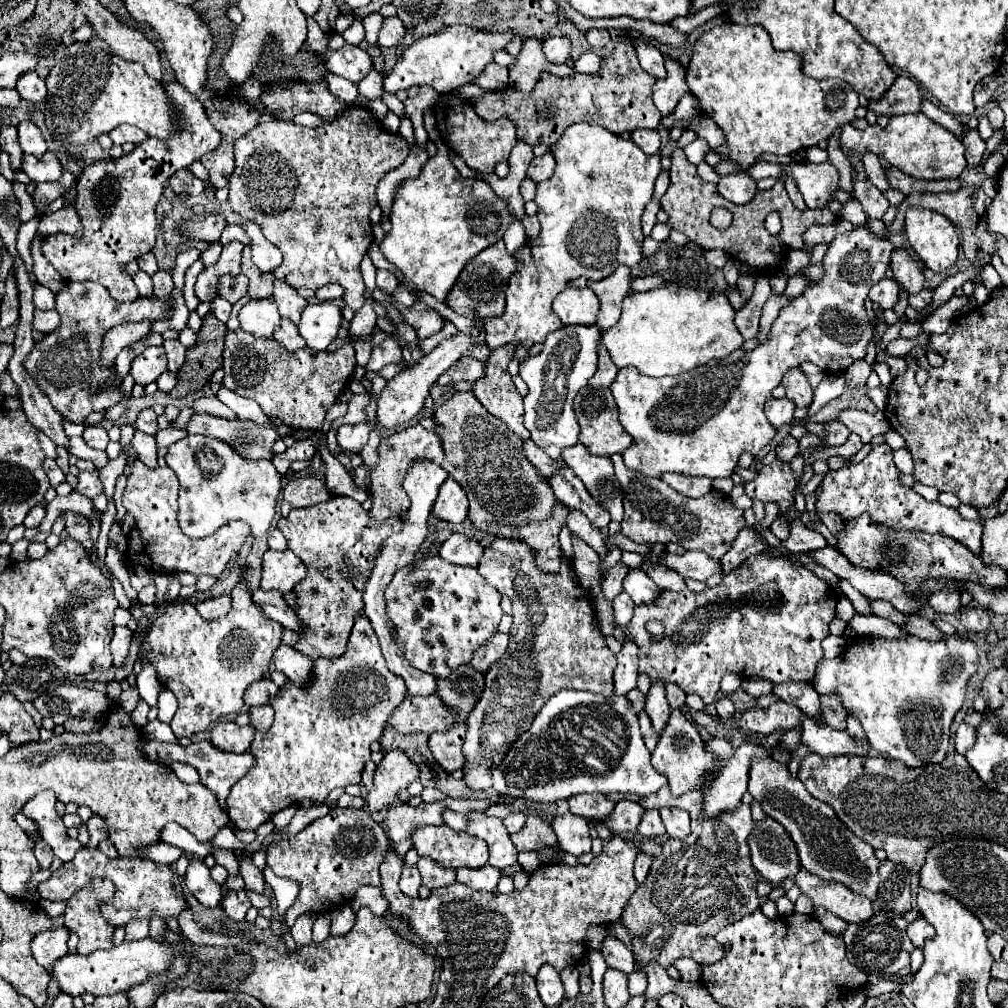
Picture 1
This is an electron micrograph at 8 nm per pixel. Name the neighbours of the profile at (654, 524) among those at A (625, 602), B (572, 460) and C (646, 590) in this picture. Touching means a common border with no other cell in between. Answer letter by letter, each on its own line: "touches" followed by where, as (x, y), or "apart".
A: apart
B: touches (620, 486)
C: apart

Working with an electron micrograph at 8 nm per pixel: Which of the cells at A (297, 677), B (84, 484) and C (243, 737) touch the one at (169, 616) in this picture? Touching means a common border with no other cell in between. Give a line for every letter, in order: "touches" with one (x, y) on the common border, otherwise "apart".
A: touches (274, 652)
B: apart
C: touches (224, 718)

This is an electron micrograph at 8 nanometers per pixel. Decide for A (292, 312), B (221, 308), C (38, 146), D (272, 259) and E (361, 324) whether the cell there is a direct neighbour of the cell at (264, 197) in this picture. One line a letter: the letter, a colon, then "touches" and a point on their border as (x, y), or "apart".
A: touches (287, 283)
B: apart
C: apart
D: touches (268, 240)
E: touches (361, 306)

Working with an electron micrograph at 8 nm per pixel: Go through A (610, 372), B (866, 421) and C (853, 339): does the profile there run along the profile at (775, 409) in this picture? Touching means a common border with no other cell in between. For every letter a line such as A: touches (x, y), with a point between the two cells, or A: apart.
A: apart
B: apart
C: touches (766, 415)

